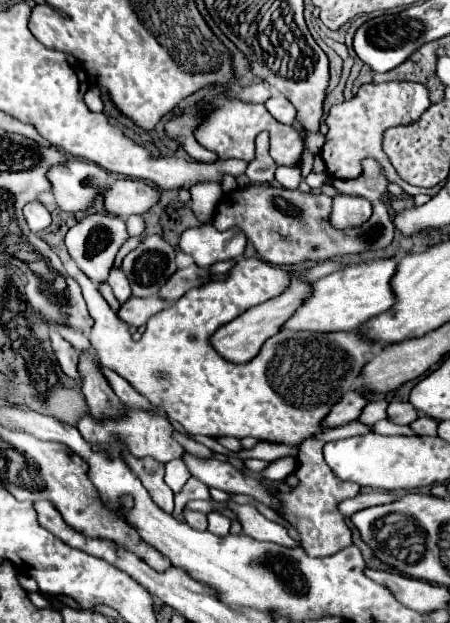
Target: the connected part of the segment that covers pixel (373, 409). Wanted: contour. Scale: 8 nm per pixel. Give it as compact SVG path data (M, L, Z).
M370 402L364 406L362 414L360 414L360 422L366 424L368 428L372 428L378 420L386 418L386 402Z

